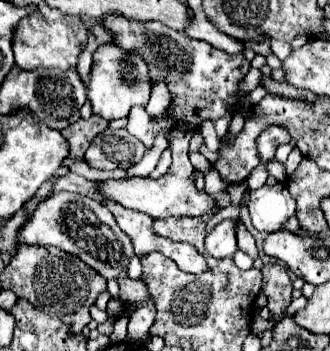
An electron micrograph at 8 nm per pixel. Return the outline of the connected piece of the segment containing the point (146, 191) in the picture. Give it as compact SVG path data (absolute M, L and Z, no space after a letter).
M176 124L168 137L168 146L172 152L172 159L174 159L168 174L158 178L158 180L130 178L130 180L106 180L106 182L100 182L100 190L102 190L104 198L116 200L124 208L132 208L132 210L144 212L144 214L148 214L152 218L202 216L202 214L210 212L216 206L216 202L206 192L198 192L194 182L188 180L190 174L192 174L192 164L188 160L188 152L190 140L192 140L194 134L196 134L196 128L192 128L188 124Z

